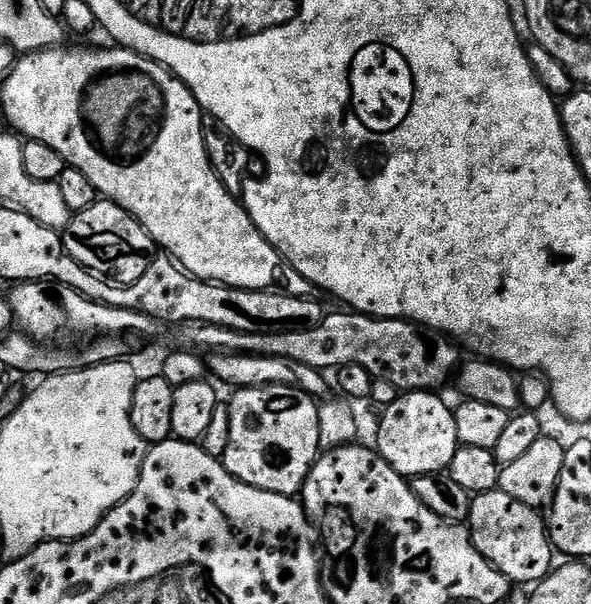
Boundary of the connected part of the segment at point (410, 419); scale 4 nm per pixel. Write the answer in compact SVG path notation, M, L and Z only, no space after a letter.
M411 391L399 394L398 400L385 407L381 414L376 450L396 473L417 477L437 475L449 468L460 444L451 404L446 404L438 393Z

